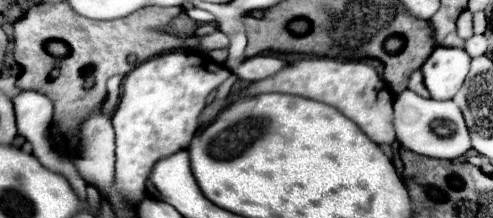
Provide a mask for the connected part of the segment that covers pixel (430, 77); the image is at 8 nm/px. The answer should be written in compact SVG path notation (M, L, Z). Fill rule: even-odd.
M438 46L422 66L424 84L434 100L450 100L462 88L472 58L462 48Z

